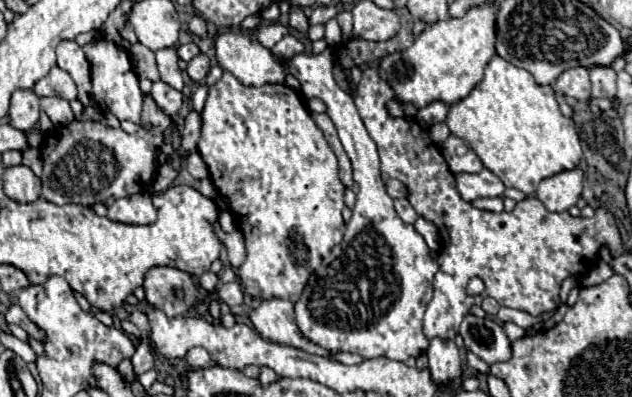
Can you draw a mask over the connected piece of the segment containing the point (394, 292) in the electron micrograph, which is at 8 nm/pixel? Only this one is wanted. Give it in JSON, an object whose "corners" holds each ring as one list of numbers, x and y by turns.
{"corners":[[327,48,317,56,307,56,307,54,297,54,289,62,289,72,301,82,301,90,305,98,321,98,327,104,327,114,337,126,339,140,351,160,353,166,353,180,359,184,359,194,357,202,353,208,353,216,347,222,347,232,345,238,341,240,341,254,333,254,333,262,321,264,309,278,299,302,295,302,295,314,297,314,297,326,307,336,311,342,327,348,327,350,345,350,359,354,363,358,377,358,385,356,389,360,399,360,405,362,411,356,419,356,427,350,429,340,423,336,423,314,427,304,433,298,433,276,439,270,439,264,425,244,423,236,411,226,405,224,395,208,393,200,385,190,381,172,379,172,379,156,377,156,377,146,369,138,365,124,359,118,359,112,353,104,353,96,345,90,341,90,335,84,333,78,333,66,335,66,335,56,333,50]]}

